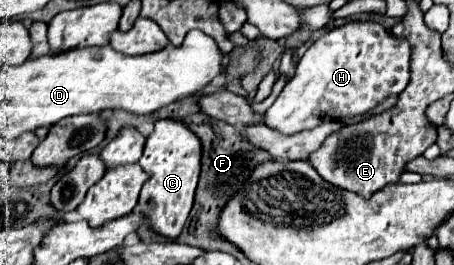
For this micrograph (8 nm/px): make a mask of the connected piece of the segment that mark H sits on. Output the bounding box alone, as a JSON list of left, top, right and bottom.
[264,21,410,135]

